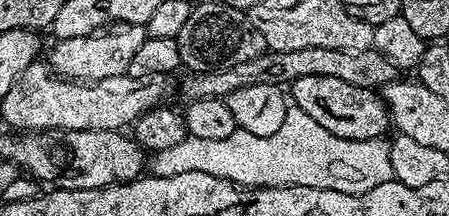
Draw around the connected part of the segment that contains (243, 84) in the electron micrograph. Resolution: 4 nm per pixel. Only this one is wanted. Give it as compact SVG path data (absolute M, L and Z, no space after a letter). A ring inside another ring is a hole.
M297 48L294 52L265 49L263 54L254 56L254 60L234 64L234 68L209 74L189 73L188 79L180 86L180 94L185 103L203 98L227 99L228 94L234 92L234 88L250 88L250 84L274 84L284 88L302 76L334 76L334 80L346 80L346 84L376 90L397 81L398 71L394 64L390 64L390 60L386 60L386 56L382 56L382 52L373 49Z

